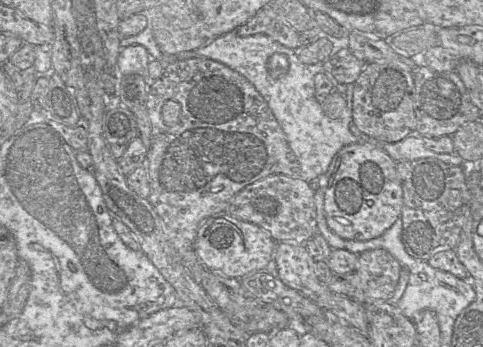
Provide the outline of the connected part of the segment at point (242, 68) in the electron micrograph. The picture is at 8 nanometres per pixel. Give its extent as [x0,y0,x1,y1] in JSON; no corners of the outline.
[120,24,364,183]

